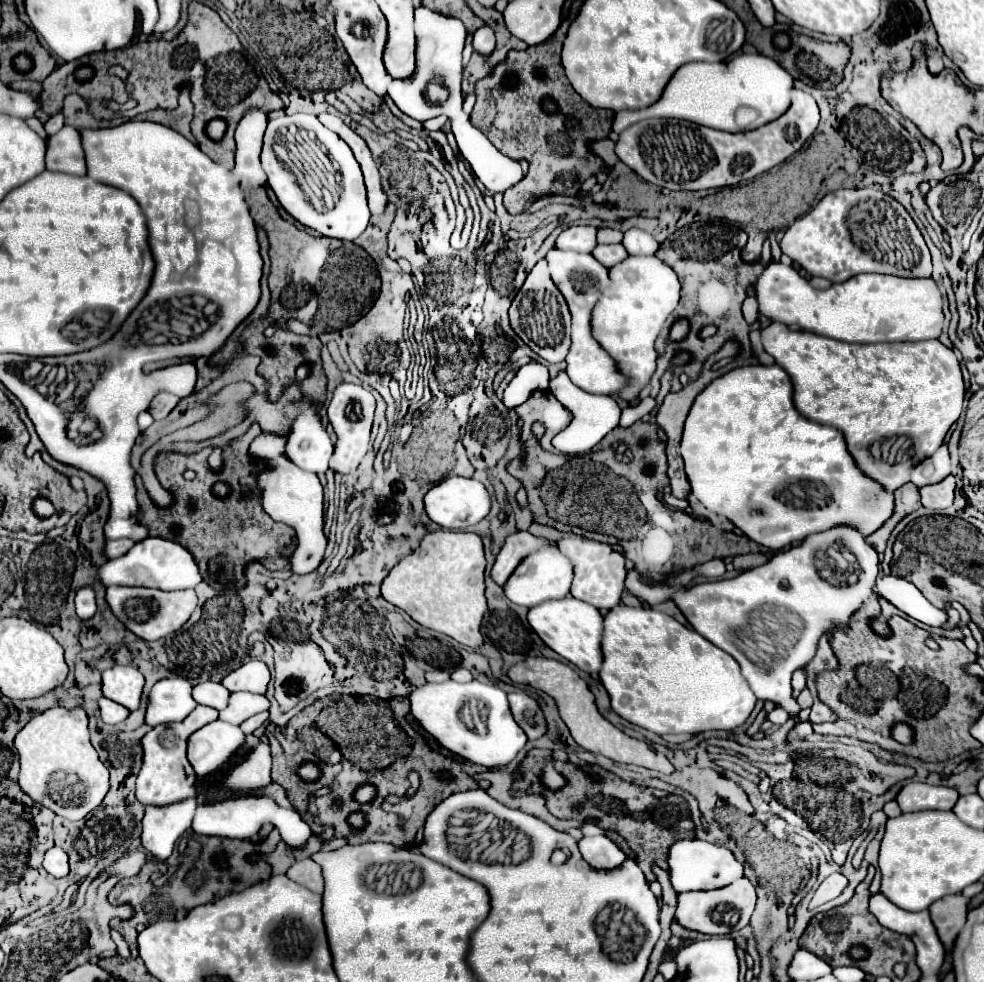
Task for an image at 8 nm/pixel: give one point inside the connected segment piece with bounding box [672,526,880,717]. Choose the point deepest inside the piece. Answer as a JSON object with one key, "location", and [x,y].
{"location":[796,606]}

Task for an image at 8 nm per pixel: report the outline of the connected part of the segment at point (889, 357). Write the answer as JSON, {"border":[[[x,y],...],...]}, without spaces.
{"border":[[[772,322],[770,326],[766,326],[762,332],[762,346],[764,350],[776,360],[778,366],[782,366],[788,376],[792,378],[792,384],[794,384],[794,406],[798,408],[798,412],[802,416],[806,416],[808,420],[812,422],[820,422],[820,424],[828,424],[828,426],[834,426],[838,428],[844,438],[846,438],[846,444],[848,444],[848,450],[850,454],[854,454],[854,460],[856,464],[860,466],[862,472],[866,472],[870,478],[878,480],[886,490],[896,490],[900,488],[902,484],[910,482],[910,472],[908,472],[908,466],[904,468],[904,464],[888,464],[888,462],[878,462],[876,458],[870,458],[870,446],[878,440],[878,438],[890,438],[890,436],[908,436],[912,438],[914,442],[914,450],[916,450],[916,456],[914,456],[914,462],[912,466],[916,466],[918,462],[926,460],[928,456],[932,456],[942,444],[944,444],[944,438],[950,430],[950,426],[960,418],[962,410],[964,410],[964,382],[962,382],[962,374],[960,374],[960,362],[956,358],[956,354],[946,348],[940,340],[924,340],[924,342],[894,342],[894,344],[848,344],[848,342],[842,342],[842,340],[832,340],[828,336],[818,336],[814,332],[796,332],[796,330],[790,330],[786,324],[780,324],[780,322]]]}

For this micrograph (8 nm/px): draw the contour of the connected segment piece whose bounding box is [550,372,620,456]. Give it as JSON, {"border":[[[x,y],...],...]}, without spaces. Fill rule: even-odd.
{"border":[[[560,372],[554,380],[550,380],[550,392],[574,414],[574,420],[552,440],[552,446],[558,452],[562,452],[566,456],[588,454],[610,430],[614,430],[618,426],[618,420],[620,420],[618,402],[612,396],[594,396],[594,394],[582,392],[576,384],[572,384],[572,380],[568,378],[566,372]]]}

